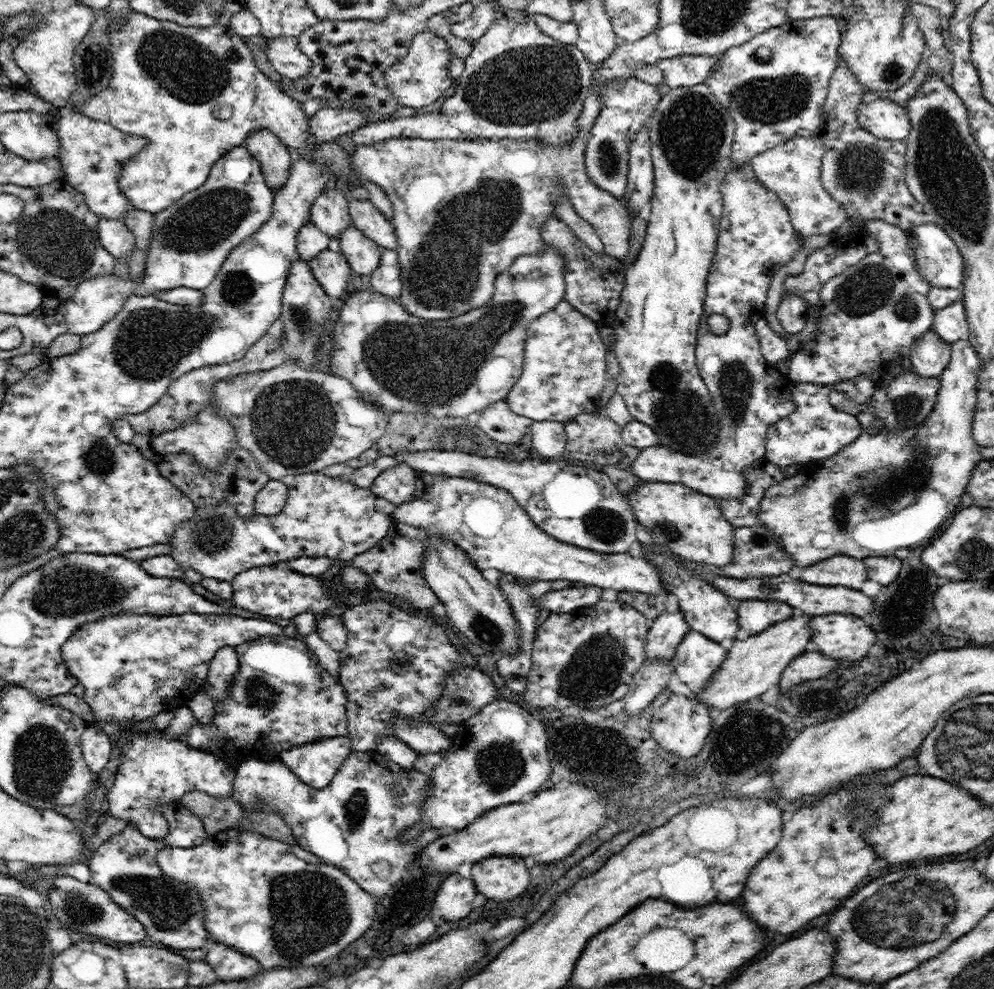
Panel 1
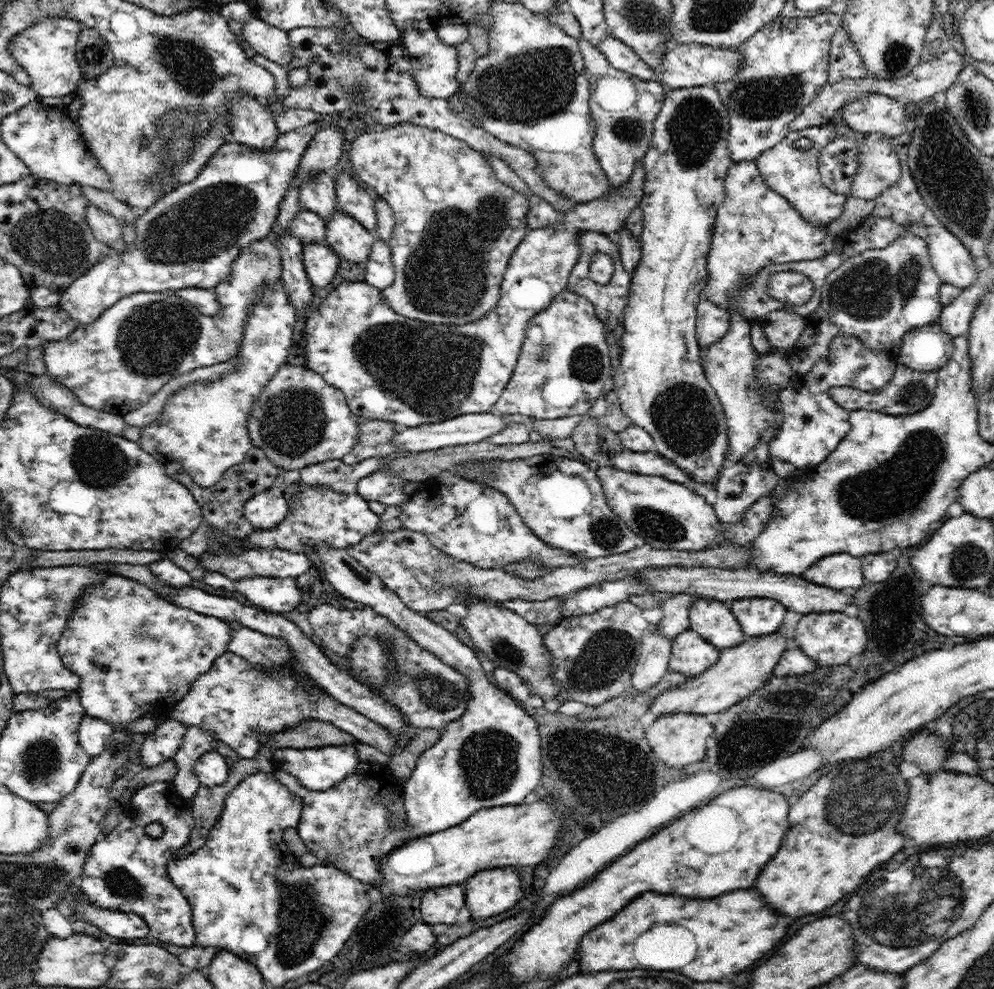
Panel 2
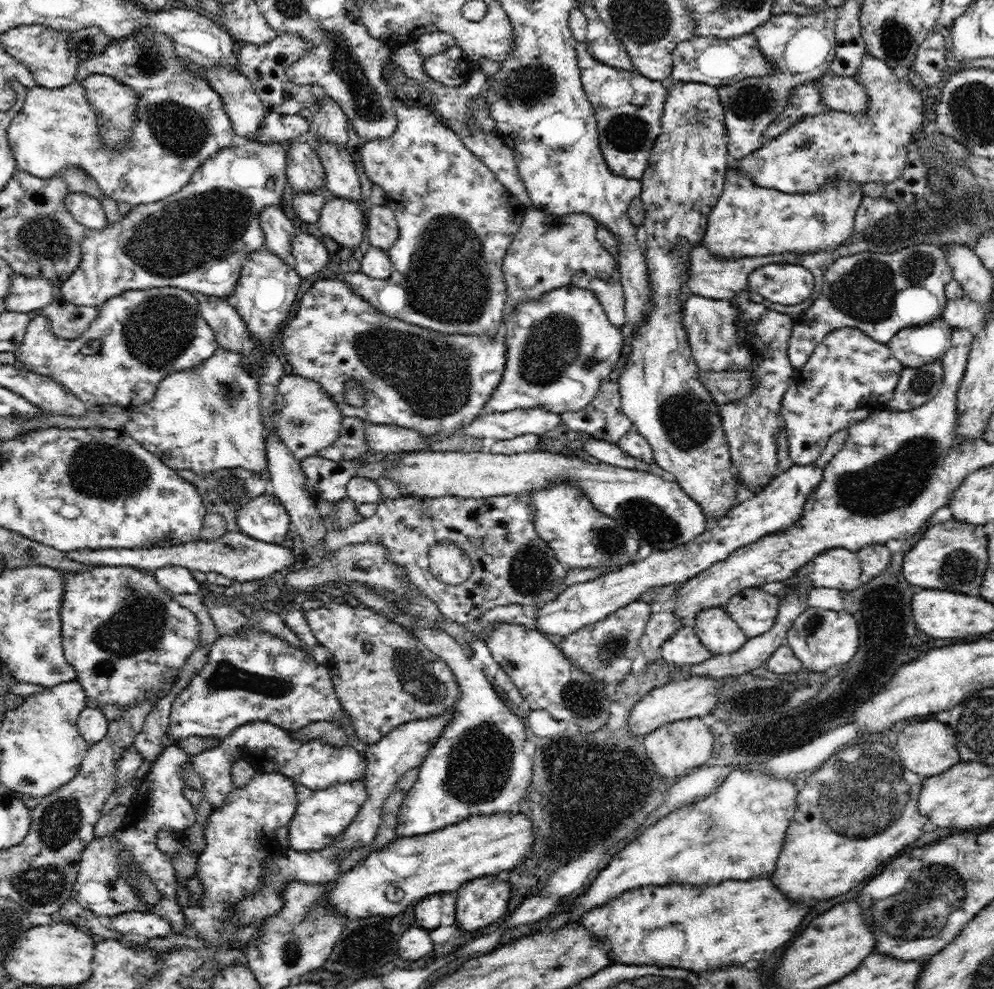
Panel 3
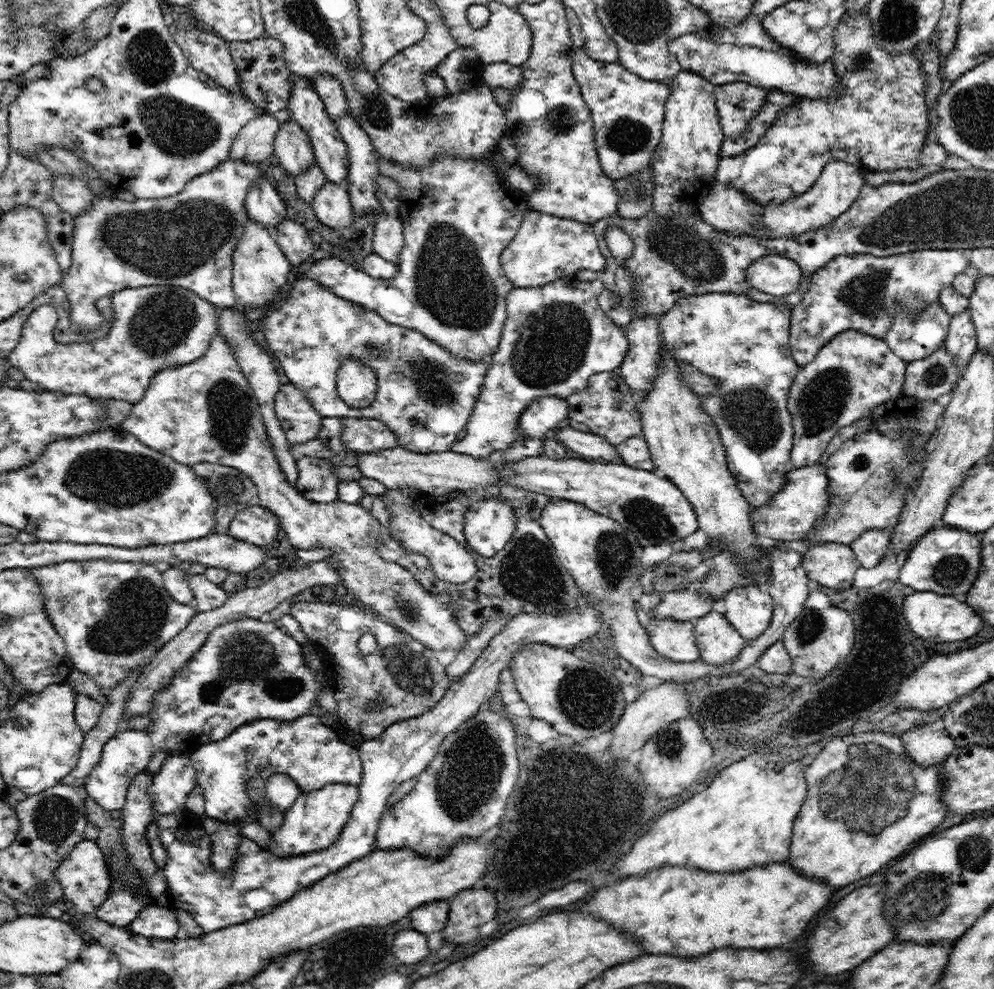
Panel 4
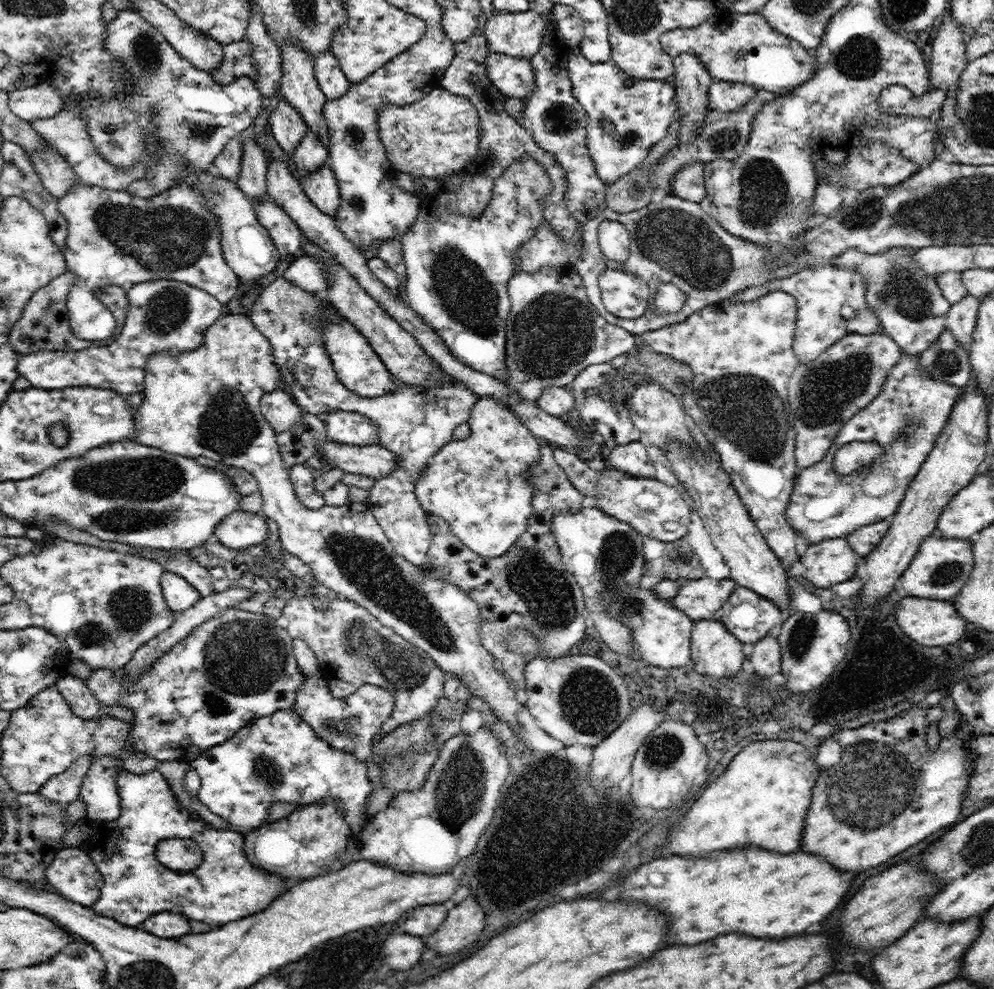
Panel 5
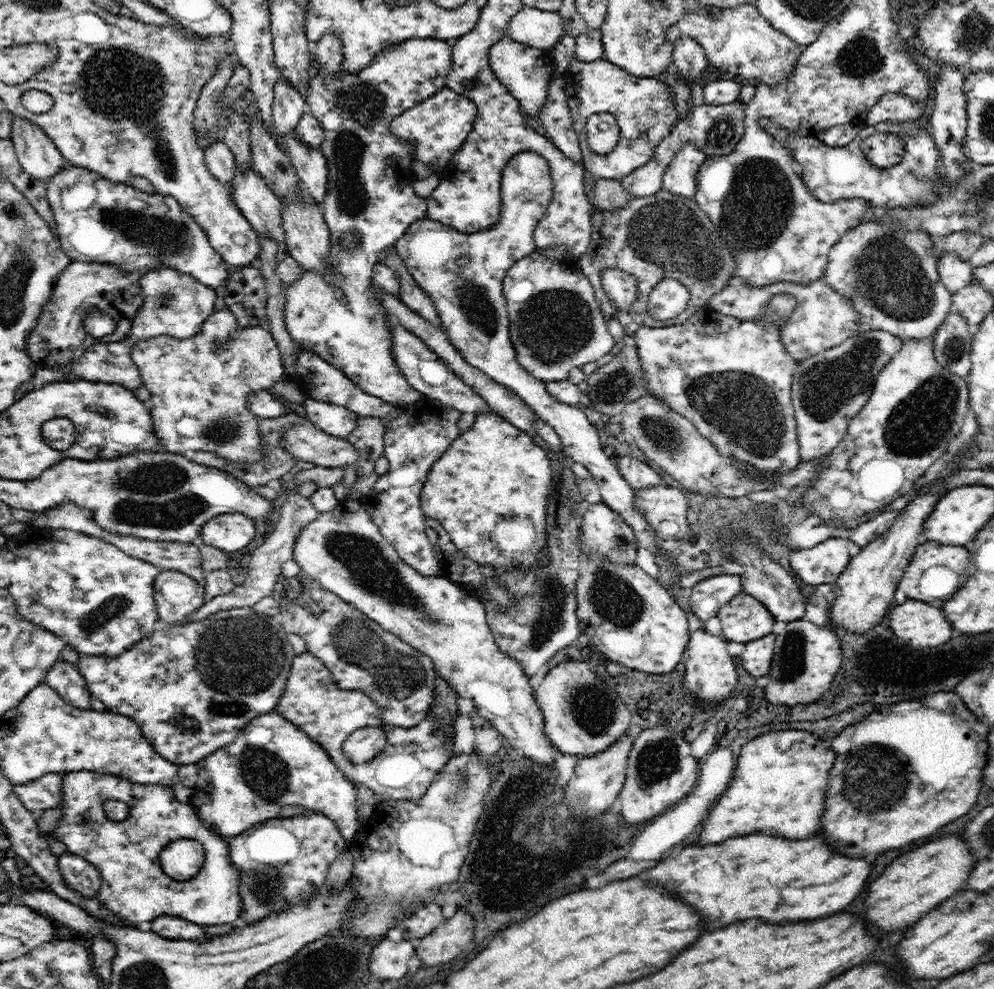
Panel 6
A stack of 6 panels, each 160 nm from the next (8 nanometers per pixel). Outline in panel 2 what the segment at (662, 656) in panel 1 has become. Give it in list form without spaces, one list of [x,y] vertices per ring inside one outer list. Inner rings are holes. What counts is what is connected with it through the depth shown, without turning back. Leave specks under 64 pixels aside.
[[[672,594],[668,597],[661,604],[663,616],[656,626],[660,635],[674,641],[678,634],[691,629],[688,615],[692,602],[698,597],[696,594]]]

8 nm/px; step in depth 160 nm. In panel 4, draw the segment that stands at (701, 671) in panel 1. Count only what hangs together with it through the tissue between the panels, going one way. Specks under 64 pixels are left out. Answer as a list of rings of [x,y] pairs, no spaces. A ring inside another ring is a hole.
[[[652,614],[650,617],[650,622],[644,628],[652,647],[660,656],[678,662],[694,662],[700,659],[694,623],[671,618],[656,619]]]

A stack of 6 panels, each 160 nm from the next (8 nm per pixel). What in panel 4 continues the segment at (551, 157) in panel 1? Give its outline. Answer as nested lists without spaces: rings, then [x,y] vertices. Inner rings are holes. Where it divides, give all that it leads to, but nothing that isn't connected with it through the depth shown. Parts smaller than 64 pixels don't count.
[[[444,154],[425,167],[402,167],[400,163],[391,162],[380,155],[378,161],[379,174],[398,182],[404,192],[404,196],[399,198],[398,218],[404,230],[404,244],[398,257],[396,276],[374,280],[366,271],[356,269],[338,257],[312,260],[299,274],[316,279],[340,298],[375,310],[386,322],[422,333],[453,356],[474,364],[488,361],[496,354],[507,317],[507,296],[514,288],[502,268],[500,257],[530,210],[527,195],[509,186],[500,174],[476,158],[465,160]]]

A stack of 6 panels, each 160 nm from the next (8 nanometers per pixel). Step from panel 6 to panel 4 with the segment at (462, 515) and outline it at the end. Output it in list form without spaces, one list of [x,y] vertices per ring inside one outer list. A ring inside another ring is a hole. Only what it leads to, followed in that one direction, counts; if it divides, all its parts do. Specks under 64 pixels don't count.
[[[575,275],[564,276],[536,288],[514,286],[508,293],[507,317],[496,354],[488,360],[488,370],[480,398],[468,418],[466,436],[450,449],[476,458],[488,458],[495,450],[504,450],[512,442],[525,438],[519,434],[520,413],[540,396],[550,394],[569,398],[588,386],[588,378],[598,372],[610,372],[622,365],[629,348],[623,327],[618,326],[598,303],[601,282],[581,281]],[[499,496],[472,502],[464,512],[464,536],[469,547],[482,557],[494,557],[512,538],[516,517],[509,502]]]

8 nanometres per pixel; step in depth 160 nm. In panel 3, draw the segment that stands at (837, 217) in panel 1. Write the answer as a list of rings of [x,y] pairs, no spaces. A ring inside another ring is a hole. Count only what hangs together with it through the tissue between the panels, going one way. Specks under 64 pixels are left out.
[[[864,52],[864,60],[854,79],[862,83],[869,97],[867,112],[852,115],[827,109],[823,114],[803,117],[798,123],[784,130],[776,138],[770,138],[750,157],[742,161],[727,162],[727,168],[744,171],[756,185],[776,189],[788,194],[812,194],[832,180],[845,180],[864,184],[864,182],[881,183],[883,186],[898,180],[905,171],[912,137],[924,120],[925,94],[921,94],[906,75],[896,74],[884,61],[874,58],[869,52]]]

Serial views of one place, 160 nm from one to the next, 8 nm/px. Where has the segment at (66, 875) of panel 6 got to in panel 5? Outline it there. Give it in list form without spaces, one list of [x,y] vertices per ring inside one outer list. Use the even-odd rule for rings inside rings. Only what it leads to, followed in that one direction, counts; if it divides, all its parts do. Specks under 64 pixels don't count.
[[[64,846],[60,849],[54,856],[54,860],[50,862],[50,866],[45,870],[45,876],[45,885],[52,886],[54,890],[57,890],[66,899],[90,908],[98,900],[104,884],[102,873],[98,870],[90,855],[80,846]]]

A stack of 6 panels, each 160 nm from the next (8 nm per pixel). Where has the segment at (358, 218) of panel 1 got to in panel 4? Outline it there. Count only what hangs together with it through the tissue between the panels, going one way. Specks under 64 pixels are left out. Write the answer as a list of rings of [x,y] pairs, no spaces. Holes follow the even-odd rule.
[[[296,75],[288,107],[287,114],[309,134],[313,152],[315,153],[315,160],[317,161],[317,165],[324,171],[327,180],[346,186],[349,163],[348,148],[335,123],[328,117],[324,102],[322,102],[320,96],[316,93],[313,82]]]

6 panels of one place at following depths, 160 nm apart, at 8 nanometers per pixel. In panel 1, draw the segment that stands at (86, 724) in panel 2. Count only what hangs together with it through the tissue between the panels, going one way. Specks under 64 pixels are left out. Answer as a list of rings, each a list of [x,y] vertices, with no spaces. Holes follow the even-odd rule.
[[[91,723],[82,732],[80,740],[86,764],[93,774],[98,774],[114,756],[110,737],[96,723]]]

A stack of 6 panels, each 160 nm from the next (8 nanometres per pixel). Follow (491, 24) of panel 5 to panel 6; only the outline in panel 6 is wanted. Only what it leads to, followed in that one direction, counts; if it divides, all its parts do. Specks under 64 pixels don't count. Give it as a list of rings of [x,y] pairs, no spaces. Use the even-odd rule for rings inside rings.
[[[522,8],[510,22],[506,34],[520,44],[535,49],[551,50],[553,44],[565,34],[562,17],[558,12],[538,8]]]

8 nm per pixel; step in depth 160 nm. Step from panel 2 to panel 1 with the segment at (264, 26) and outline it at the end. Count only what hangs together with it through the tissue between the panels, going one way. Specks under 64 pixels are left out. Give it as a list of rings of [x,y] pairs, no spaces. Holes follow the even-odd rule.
[[[294,35],[267,38],[267,58],[282,77],[298,81],[310,72],[312,61],[299,48]]]

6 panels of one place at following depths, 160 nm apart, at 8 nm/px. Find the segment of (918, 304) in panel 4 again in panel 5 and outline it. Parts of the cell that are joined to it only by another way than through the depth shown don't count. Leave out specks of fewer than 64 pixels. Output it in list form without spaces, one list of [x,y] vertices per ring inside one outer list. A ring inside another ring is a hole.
[[[944,244],[915,249],[913,260],[928,275],[936,277],[940,272],[961,272],[975,266],[973,247],[965,244]],[[829,263],[817,270],[802,269],[793,274],[777,274],[776,279],[767,281],[762,286],[750,286],[732,296],[734,301],[750,302],[769,292],[784,291],[797,300],[797,321],[793,352],[799,363],[808,364],[820,357],[828,347],[838,342],[843,336],[852,334],[872,335],[880,329],[880,319],[866,305],[864,292],[866,283],[856,269],[838,267]]]

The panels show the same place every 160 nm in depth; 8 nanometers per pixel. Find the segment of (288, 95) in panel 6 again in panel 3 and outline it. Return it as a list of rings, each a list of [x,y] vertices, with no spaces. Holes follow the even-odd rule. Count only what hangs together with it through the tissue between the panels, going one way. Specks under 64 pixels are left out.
[[[305,138],[288,142],[289,156],[286,163],[288,182],[295,192],[316,192],[326,187],[324,165],[312,144]]]

